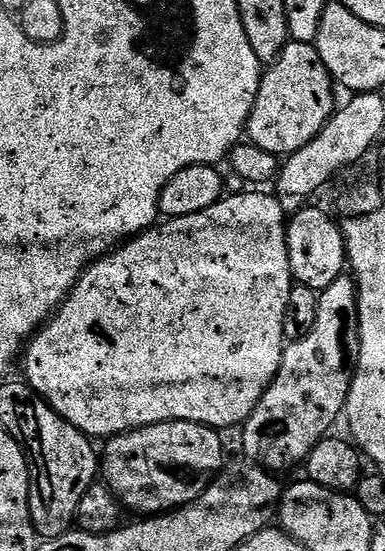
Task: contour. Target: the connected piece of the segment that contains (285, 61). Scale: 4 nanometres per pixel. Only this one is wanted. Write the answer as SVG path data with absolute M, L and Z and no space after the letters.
M290 40L289 46L281 52L276 63L264 70L259 95L249 116L248 140L252 144L263 147L263 151L271 151L278 155L288 155L307 147L307 143L311 143L311 139L319 135L319 131L335 112L333 89L335 90L335 82L329 76L316 44L308 45Z

